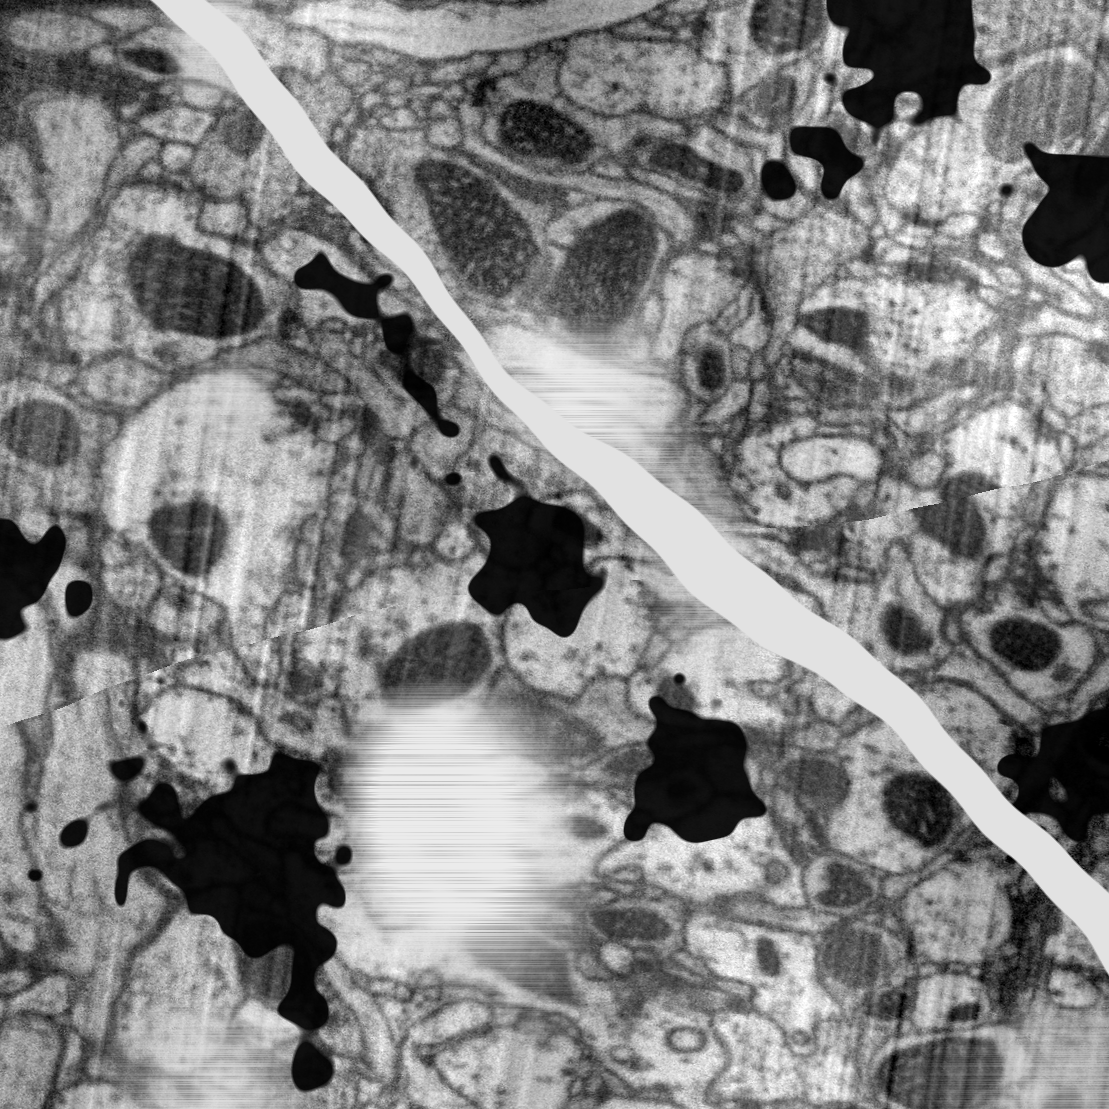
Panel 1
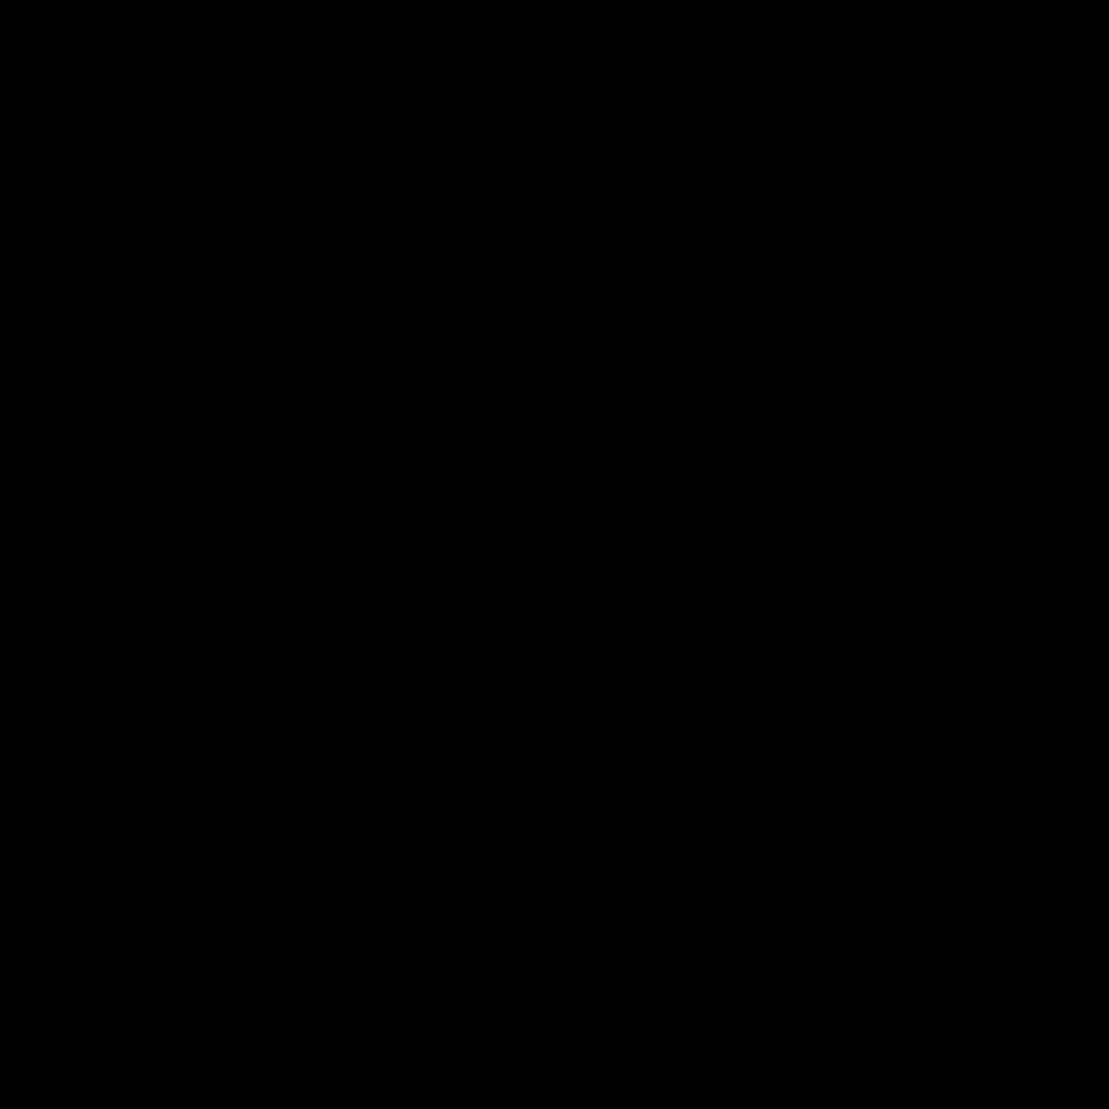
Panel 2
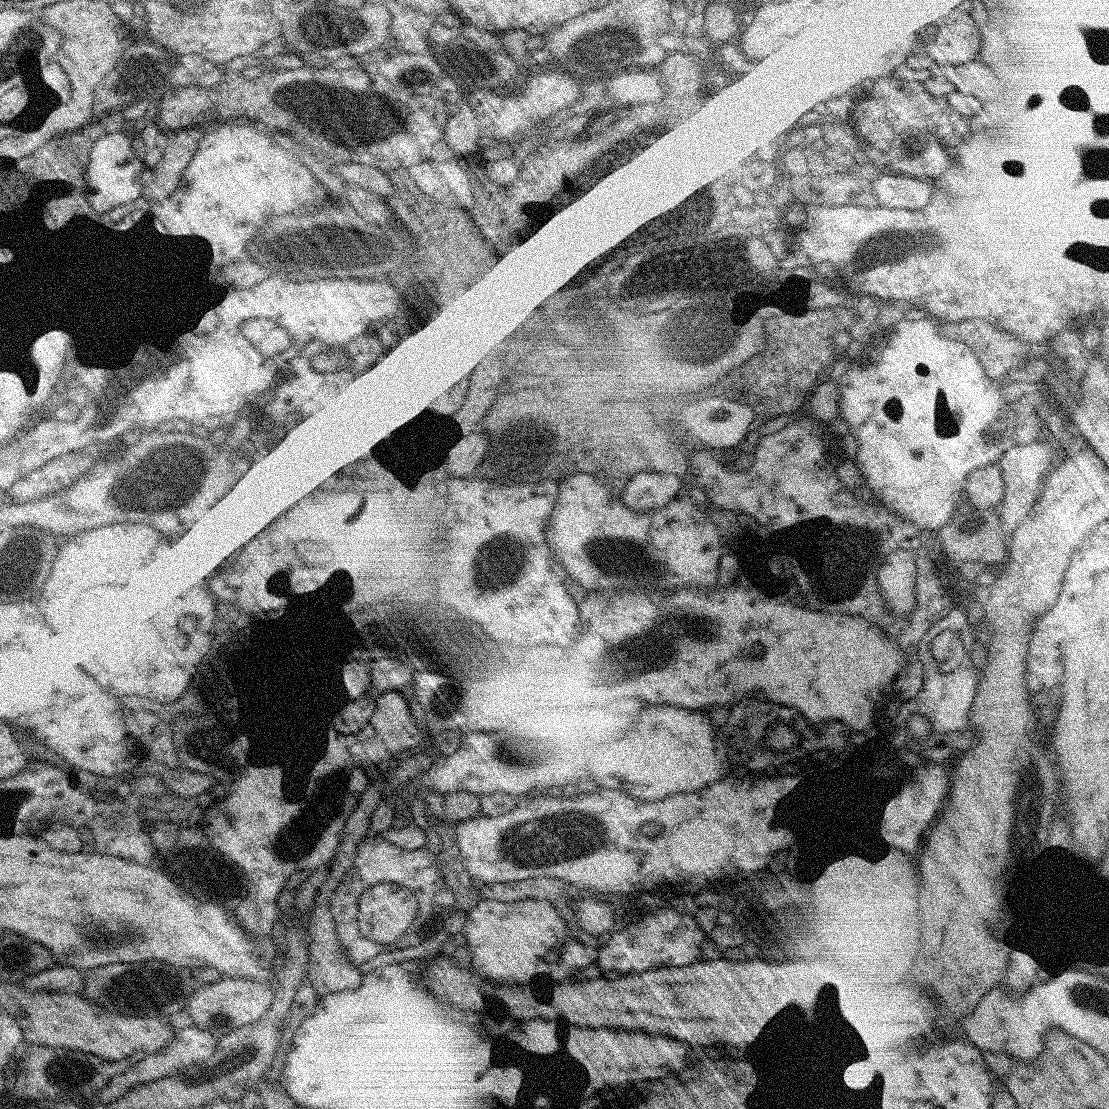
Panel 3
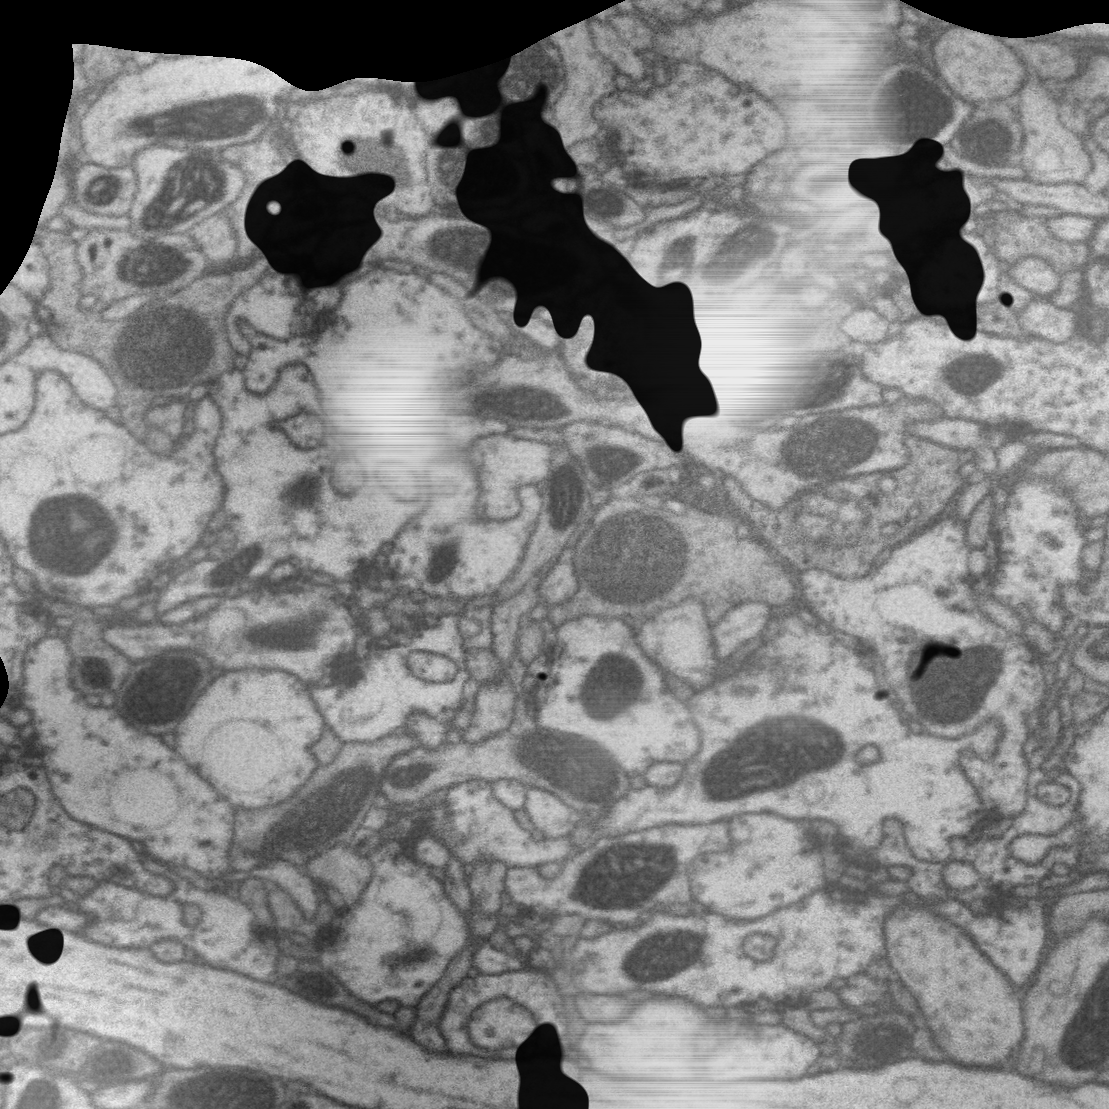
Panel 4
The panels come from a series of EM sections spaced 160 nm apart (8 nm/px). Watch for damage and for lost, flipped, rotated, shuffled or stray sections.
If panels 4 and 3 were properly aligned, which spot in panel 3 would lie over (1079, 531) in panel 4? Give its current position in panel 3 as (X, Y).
(962, 405)

